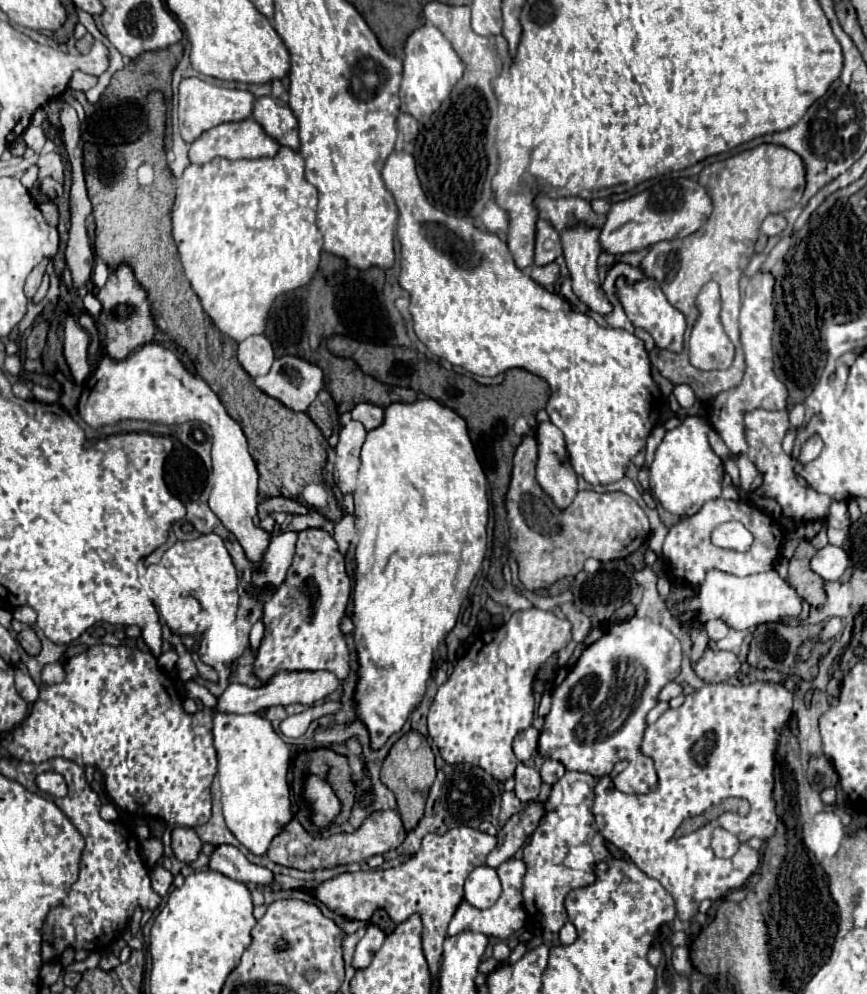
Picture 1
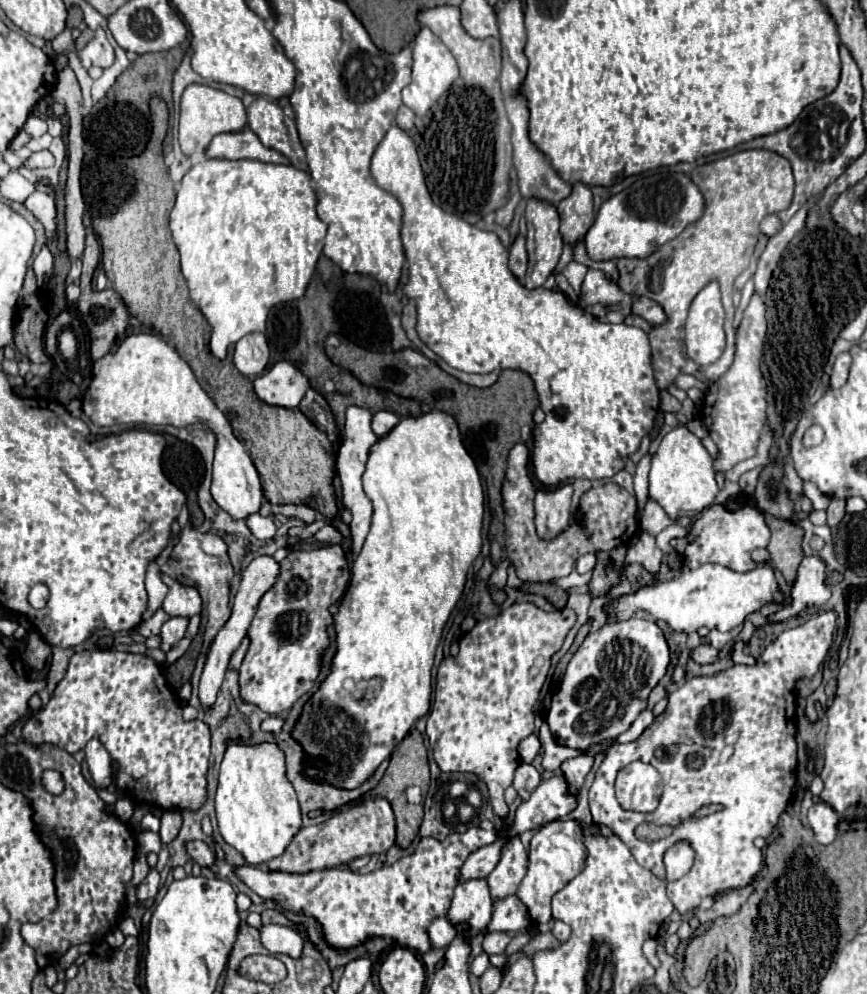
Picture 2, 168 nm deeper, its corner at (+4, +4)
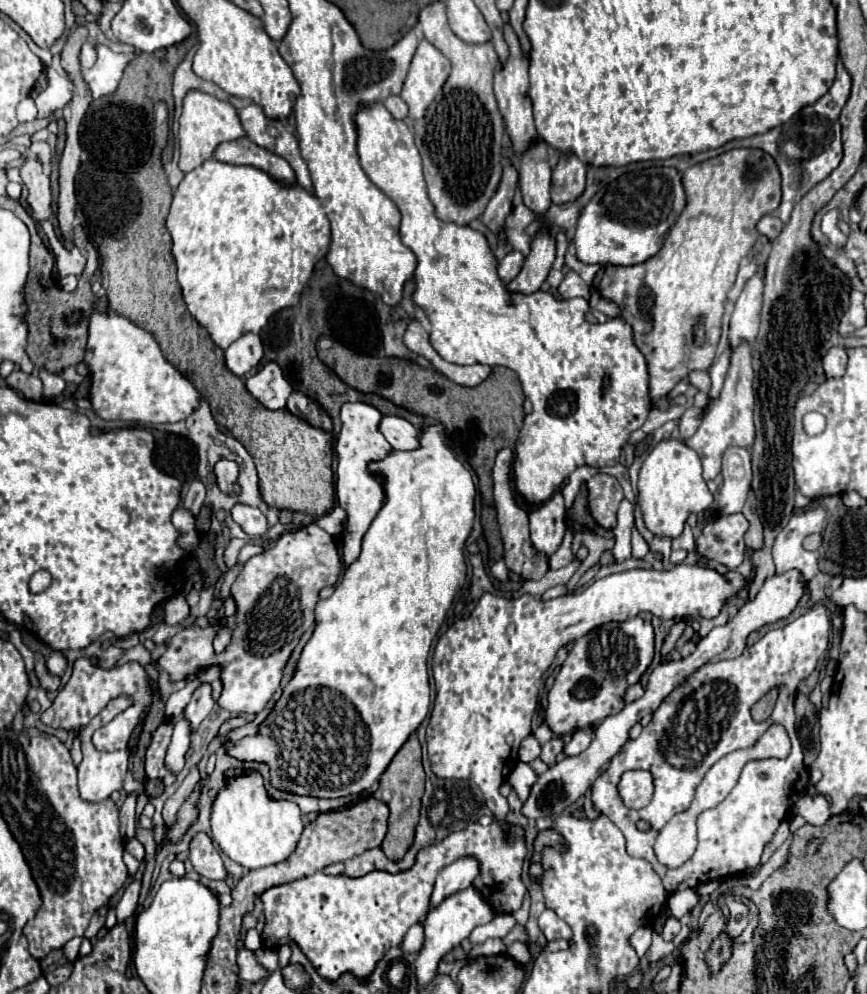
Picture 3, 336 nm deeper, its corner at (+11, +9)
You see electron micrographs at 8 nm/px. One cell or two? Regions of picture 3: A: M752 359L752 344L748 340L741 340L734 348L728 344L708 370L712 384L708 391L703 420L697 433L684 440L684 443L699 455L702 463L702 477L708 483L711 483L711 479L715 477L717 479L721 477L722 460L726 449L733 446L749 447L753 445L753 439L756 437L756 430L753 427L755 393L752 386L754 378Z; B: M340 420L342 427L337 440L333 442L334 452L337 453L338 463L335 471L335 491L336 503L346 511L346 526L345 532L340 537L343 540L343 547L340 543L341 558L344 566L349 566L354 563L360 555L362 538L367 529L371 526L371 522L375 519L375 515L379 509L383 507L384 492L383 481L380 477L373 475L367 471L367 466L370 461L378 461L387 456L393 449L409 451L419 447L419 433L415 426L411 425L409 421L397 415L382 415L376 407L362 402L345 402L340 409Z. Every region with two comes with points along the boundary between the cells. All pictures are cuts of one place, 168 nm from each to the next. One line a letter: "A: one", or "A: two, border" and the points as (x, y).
A: two, border (732, 348), (718, 395), (708, 398)
B: two, border (382, 415), (379, 418), (377, 429), (393, 448)

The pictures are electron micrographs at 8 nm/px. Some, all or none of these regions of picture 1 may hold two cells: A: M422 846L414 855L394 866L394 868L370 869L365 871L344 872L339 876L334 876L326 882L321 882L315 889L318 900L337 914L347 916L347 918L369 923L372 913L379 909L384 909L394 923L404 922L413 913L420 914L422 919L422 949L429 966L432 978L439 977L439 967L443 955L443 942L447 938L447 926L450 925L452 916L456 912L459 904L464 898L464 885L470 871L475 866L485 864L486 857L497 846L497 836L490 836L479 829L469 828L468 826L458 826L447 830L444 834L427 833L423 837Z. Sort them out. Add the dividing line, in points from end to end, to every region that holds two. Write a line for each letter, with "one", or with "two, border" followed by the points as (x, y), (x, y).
A: one

